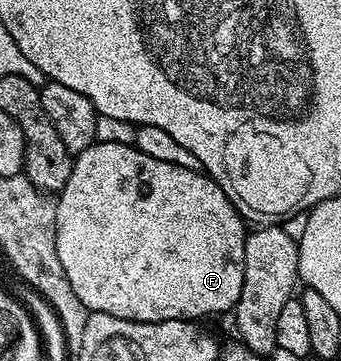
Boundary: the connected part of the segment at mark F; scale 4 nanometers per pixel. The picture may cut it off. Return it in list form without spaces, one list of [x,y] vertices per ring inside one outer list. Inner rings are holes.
[[[95,141],[85,152],[74,155],[65,188],[58,191],[55,203],[57,212],[57,260],[65,268],[73,292],[81,299],[81,304],[93,314],[108,314],[121,320],[134,322],[168,322],[169,320],[200,320],[206,314],[223,314],[234,311],[241,296],[241,284],[245,280],[245,240],[249,233],[245,219],[240,216],[235,203],[225,196],[225,192],[211,179],[211,175],[202,169],[181,168],[181,164],[168,164],[166,160],[153,160],[145,156],[135,145],[121,143],[103,143]]]

